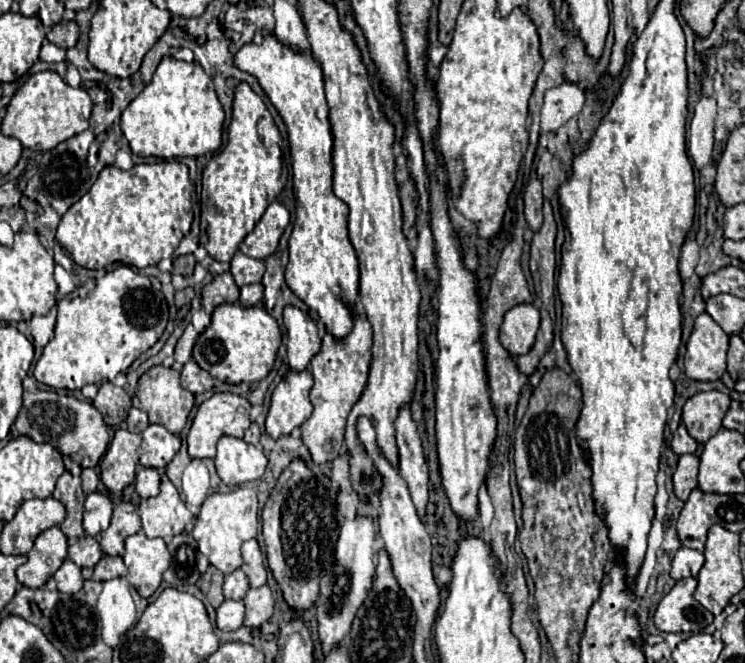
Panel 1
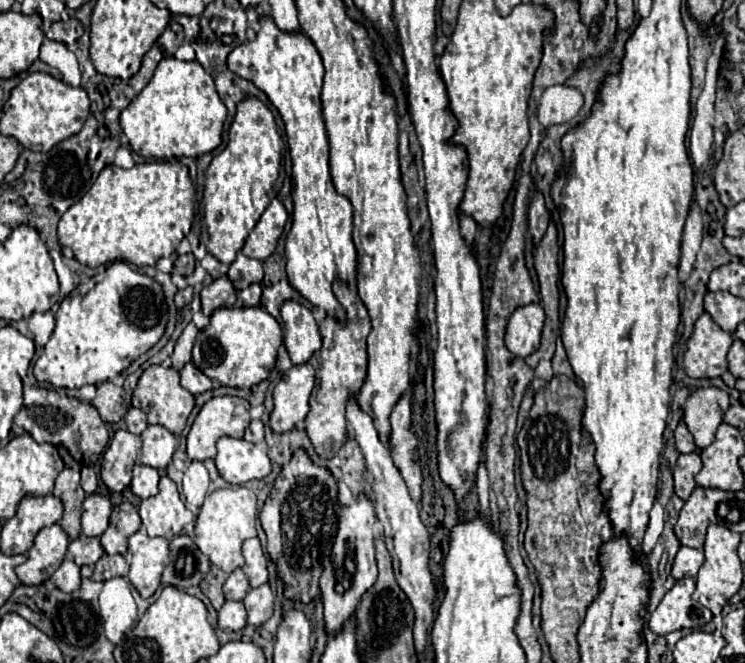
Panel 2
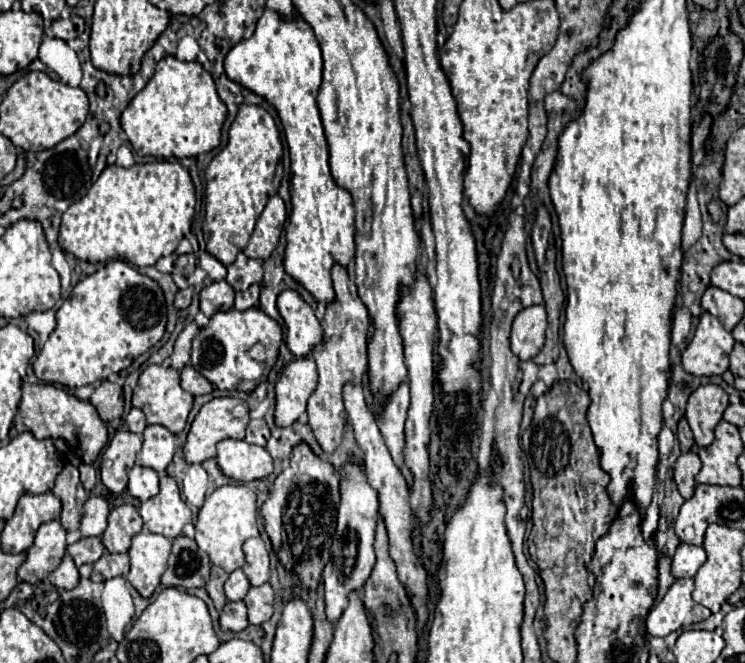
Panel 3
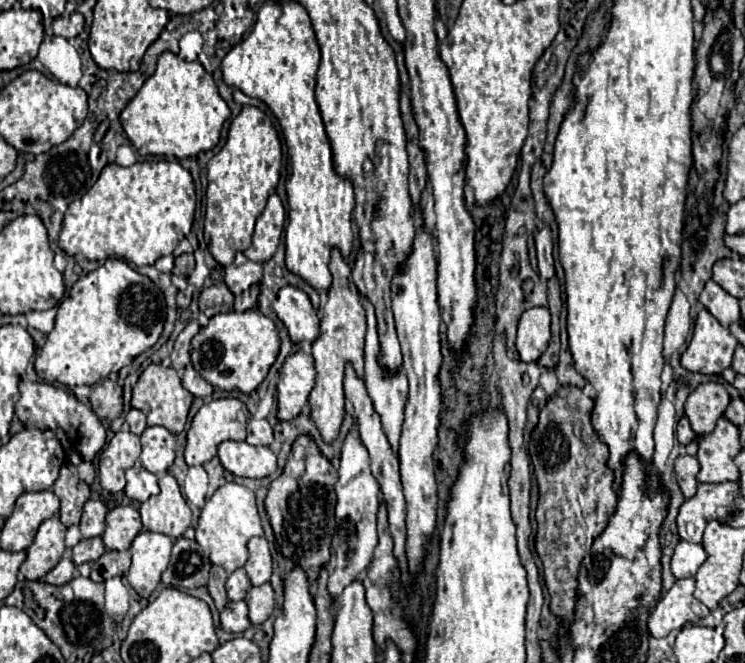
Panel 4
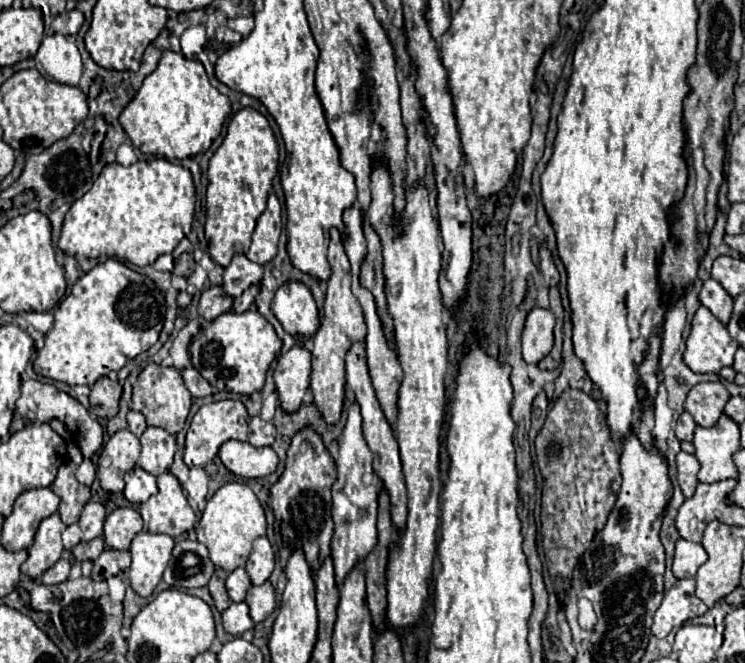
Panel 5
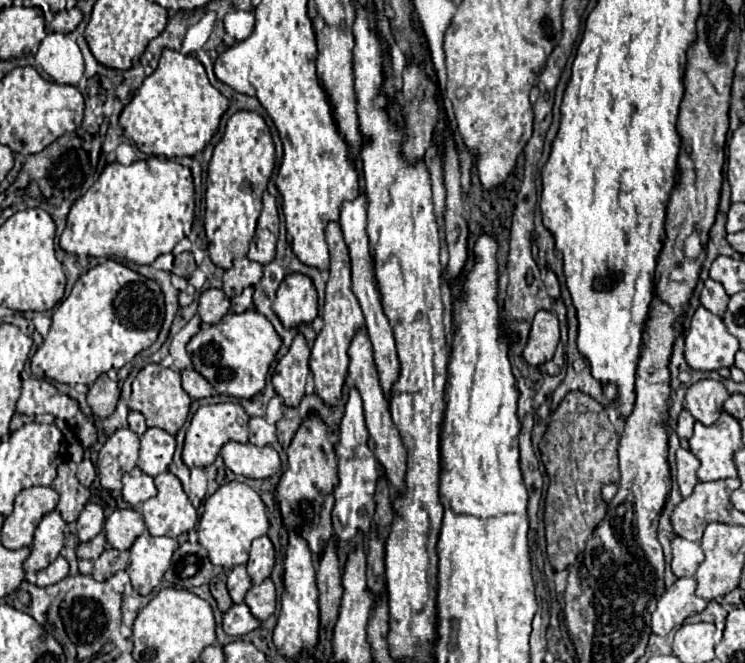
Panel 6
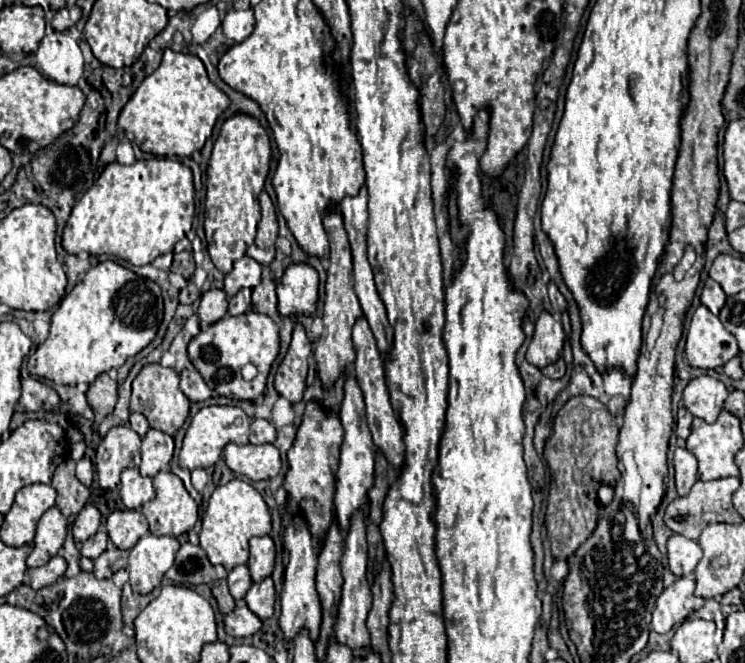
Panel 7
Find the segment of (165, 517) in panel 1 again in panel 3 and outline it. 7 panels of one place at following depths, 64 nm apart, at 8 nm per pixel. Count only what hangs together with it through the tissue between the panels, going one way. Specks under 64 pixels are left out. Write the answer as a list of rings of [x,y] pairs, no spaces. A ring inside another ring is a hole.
[[[160,476],[160,492],[154,498],[148,498],[140,506],[140,516],[144,526],[166,538],[176,538],[182,534],[184,524],[192,520],[190,508],[180,498],[180,490],[170,476]]]

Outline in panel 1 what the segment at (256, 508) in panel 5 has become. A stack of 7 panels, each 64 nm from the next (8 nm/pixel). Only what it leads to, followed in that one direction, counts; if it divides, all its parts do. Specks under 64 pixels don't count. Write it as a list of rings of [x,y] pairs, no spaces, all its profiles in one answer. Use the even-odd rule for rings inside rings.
[[[236,488],[230,492],[214,492],[210,494],[196,518],[192,536],[198,542],[198,550],[216,566],[220,572],[230,574],[242,566],[240,546],[242,542],[256,538],[258,532],[258,498],[250,488]]]

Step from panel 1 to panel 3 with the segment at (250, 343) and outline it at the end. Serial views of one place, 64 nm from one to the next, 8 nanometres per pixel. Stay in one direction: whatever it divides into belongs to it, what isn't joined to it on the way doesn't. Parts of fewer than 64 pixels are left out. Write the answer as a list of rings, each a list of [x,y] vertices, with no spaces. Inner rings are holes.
[[[250,308],[246,312],[216,312],[208,326],[204,326],[192,340],[192,366],[220,390],[252,392],[266,380],[278,358],[280,344],[282,328],[260,308]]]

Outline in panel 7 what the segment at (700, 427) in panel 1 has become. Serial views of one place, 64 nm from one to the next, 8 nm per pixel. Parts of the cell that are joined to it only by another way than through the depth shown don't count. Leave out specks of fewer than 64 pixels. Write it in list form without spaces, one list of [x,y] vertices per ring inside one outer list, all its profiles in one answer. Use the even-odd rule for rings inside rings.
[[[698,376],[688,382],[684,388],[684,406],[692,416],[702,418],[706,422],[714,422],[724,408],[724,400],[728,396],[726,386],[712,376]]]

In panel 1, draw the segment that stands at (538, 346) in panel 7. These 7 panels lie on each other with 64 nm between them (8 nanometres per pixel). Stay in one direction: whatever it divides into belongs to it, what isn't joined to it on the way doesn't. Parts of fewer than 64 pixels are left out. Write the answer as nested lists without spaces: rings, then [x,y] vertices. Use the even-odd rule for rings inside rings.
[[[518,304],[504,316],[500,328],[500,342],[512,356],[526,354],[536,342],[538,326],[540,310],[534,304]]]

